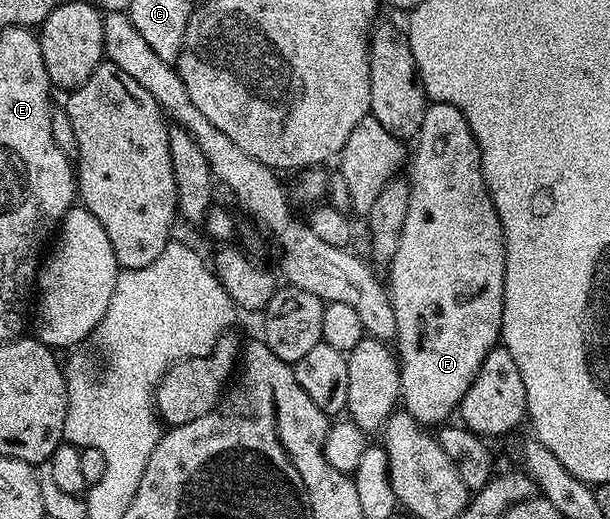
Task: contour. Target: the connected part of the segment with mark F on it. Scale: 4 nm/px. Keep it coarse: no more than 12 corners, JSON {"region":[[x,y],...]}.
{"region":[[429,103],[387,265],[400,399],[460,407],[501,343],[504,231]]}

